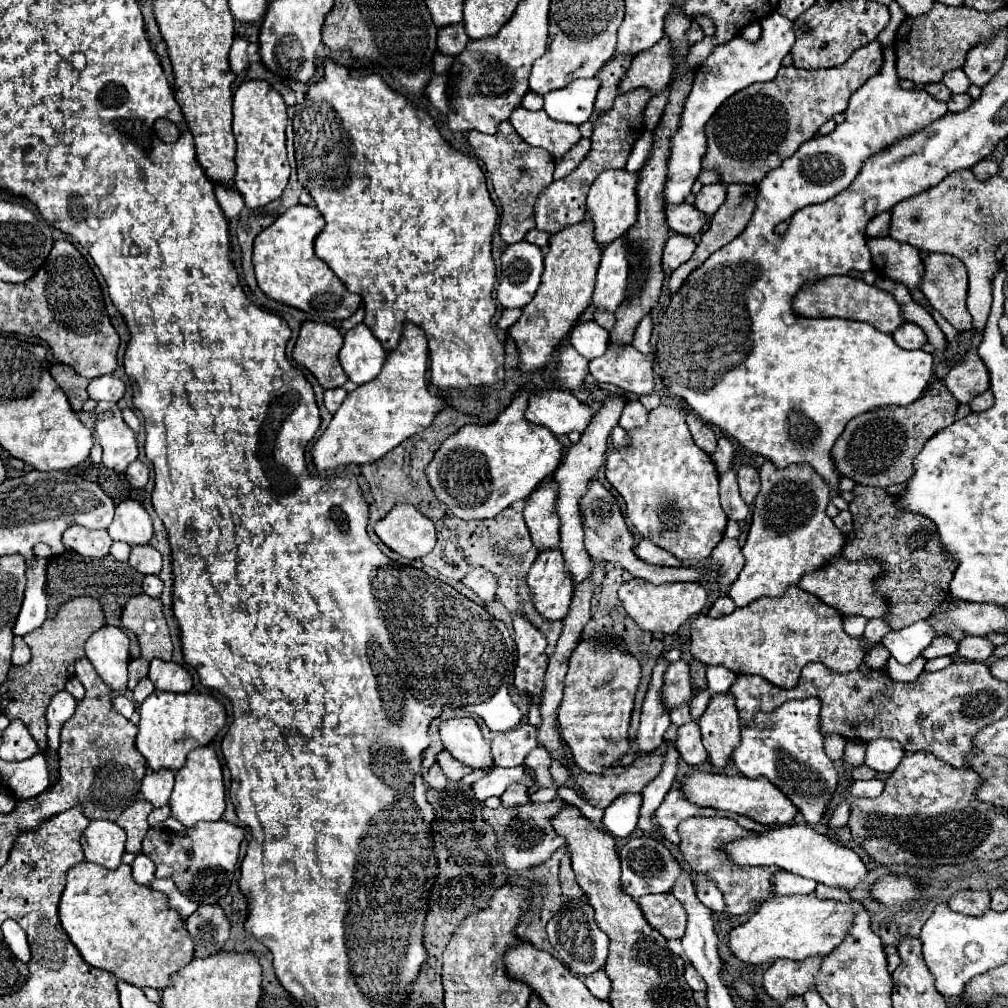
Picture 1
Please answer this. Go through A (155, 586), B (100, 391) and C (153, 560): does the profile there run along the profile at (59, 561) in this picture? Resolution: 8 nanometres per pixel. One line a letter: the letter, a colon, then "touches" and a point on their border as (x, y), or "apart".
A: touches (141, 585)
B: apart
C: touches (134, 569)

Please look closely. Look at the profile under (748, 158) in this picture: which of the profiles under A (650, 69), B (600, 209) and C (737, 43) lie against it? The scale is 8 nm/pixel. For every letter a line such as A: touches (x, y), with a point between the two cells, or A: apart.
A: apart
B: apart
C: touches (722, 103)

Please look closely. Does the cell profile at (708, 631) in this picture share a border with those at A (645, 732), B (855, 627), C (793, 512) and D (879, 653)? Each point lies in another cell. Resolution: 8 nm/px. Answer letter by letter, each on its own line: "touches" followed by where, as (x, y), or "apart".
A: apart
B: touches (846, 632)
C: touches (768, 596)
D: touches (865, 652)

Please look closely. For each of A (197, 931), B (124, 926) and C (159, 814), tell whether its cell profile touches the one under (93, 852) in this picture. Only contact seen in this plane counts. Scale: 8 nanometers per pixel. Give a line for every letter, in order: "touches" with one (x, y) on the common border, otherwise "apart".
A: apart
B: touches (102, 865)
C: apart

